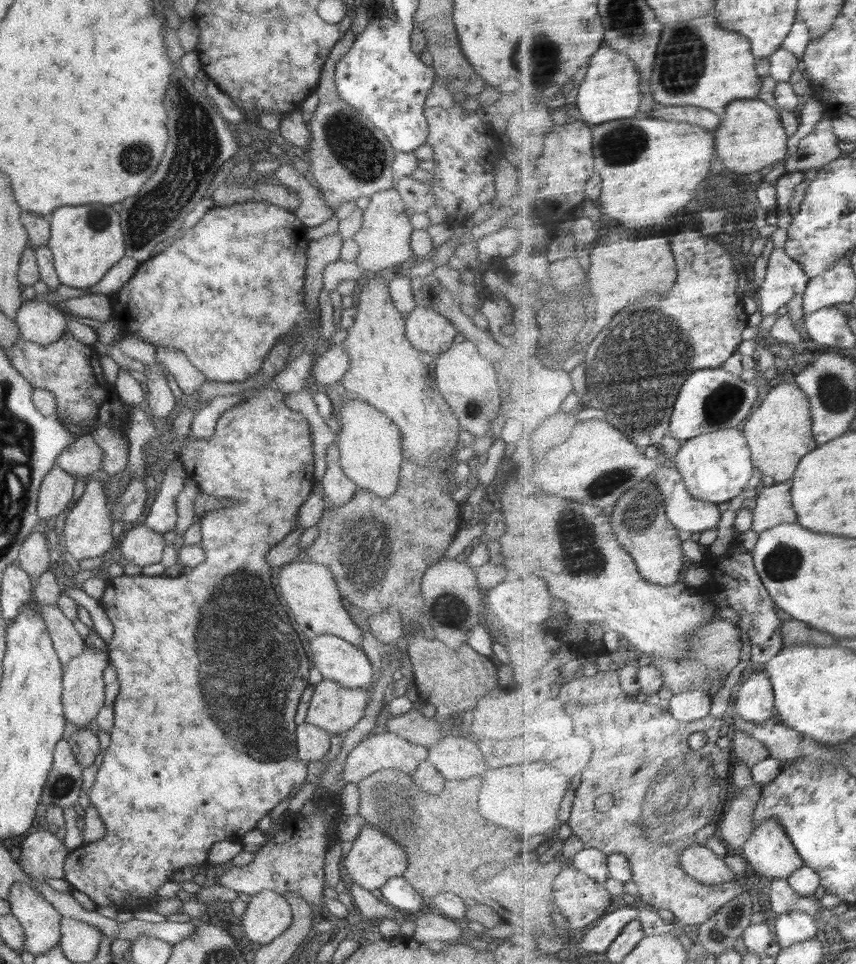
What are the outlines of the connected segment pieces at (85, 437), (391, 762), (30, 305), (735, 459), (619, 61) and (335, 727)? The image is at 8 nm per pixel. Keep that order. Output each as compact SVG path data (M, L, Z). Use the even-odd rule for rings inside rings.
M82 434L57 456L56 466L75 477L102 470L105 453L90 434Z
M388 730L376 731L369 734L348 754L344 773L341 775L346 783L360 783L374 772L383 769L398 770L410 778L414 777L418 766L428 758L428 749L419 744L412 744L409 740Z
M27 301L17 312L16 324L20 337L48 347L67 332L68 319L48 301Z
M738 428L712 432L683 442L676 454L676 467L682 473L687 488L694 497L718 505L746 493L750 480L758 472L749 440Z
M604 47L594 55L588 73L579 87L577 104L584 120L591 126L609 123L612 120L632 118L640 115L644 92L642 92L638 64L624 52Z
M322 679L314 689L306 723L333 735L344 734L364 715L370 697L364 689L349 689L336 681Z

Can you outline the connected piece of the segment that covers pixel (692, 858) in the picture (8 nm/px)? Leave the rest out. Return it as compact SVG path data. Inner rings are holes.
M696 846L688 848L681 858L682 868L696 880L706 884L733 883L739 877L724 858L720 858L708 846Z

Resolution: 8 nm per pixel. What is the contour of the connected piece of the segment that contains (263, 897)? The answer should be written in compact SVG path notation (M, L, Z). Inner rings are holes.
M266 889L253 894L240 917L249 944L268 944L292 924L290 905L283 895Z

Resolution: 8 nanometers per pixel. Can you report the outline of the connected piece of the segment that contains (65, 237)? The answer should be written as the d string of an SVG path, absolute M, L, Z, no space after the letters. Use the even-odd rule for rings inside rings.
M96 203L60 207L52 211L48 221L51 234L47 246L62 285L88 290L125 255L117 207Z

